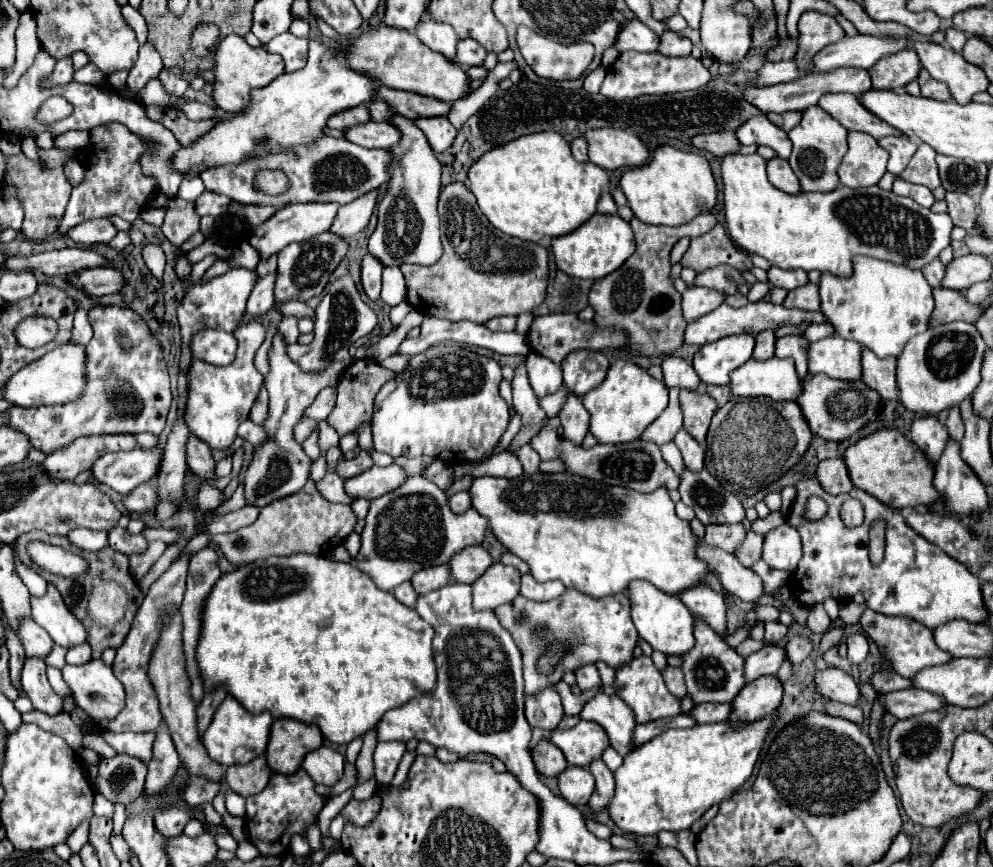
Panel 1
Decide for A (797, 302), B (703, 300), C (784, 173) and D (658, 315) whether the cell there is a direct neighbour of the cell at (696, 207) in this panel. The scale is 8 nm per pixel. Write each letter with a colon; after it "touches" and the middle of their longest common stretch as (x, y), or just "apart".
A: apart
B: apart
C: apart
D: touches (669, 225)

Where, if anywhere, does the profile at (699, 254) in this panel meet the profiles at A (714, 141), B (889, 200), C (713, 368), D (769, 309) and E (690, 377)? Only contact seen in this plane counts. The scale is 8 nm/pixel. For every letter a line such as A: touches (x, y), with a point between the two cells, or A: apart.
A: apart
B: touches (735, 243)
C: apart
D: apart
E: apart

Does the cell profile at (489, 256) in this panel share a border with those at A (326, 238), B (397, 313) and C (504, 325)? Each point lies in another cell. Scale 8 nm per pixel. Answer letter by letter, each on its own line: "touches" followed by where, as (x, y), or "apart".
A: apart
B: touches (410, 303)
C: touches (501, 315)

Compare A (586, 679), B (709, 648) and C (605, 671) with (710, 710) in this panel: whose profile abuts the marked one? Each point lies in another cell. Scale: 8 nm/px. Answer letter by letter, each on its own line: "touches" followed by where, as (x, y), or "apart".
A: apart
B: touches (713, 702)
C: apart

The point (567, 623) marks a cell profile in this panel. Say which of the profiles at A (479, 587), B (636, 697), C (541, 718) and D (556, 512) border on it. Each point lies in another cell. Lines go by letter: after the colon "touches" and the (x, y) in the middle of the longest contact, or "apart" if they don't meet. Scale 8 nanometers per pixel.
A: touches (507, 603)
B: touches (627, 665)
C: touches (539, 691)
D: touches (593, 597)

